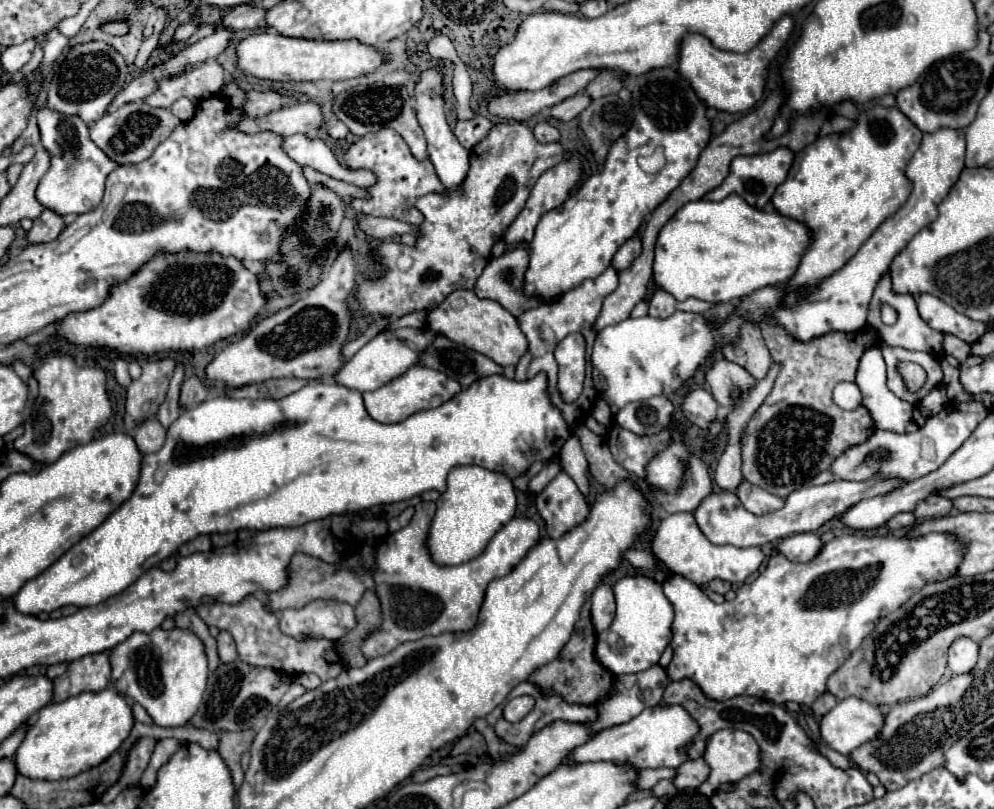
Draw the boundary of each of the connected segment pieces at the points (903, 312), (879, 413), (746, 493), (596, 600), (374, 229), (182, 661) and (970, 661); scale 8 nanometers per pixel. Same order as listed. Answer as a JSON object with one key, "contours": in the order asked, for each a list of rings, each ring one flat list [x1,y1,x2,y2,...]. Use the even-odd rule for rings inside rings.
{"contours":[[[884,273,882,279,878,281,876,289,874,289,874,295,872,295,872,301,870,301,870,311,868,311,868,325,878,333,878,339,880,339,880,345,882,347,892,347,892,345,898,345,898,347,904,347,904,349,910,349,910,351,926,351,926,353,932,353,936,357,942,357,944,355,944,333,942,331,936,331,932,329,918,313,916,309,916,301,910,293,906,295,900,295,892,289,892,279,890,279,890,273],[880,303,888,303,892,305,896,311,898,311,898,321,896,325,888,327,880,321,880,309,878,305]],[[872,343,866,347,864,355,860,357,860,365,856,371,856,385,862,391,862,405,870,411,874,423,878,429,886,429,886,431,896,431,896,433,908,433,908,431,916,431,924,425,924,417,920,415,916,405,910,405,908,401,898,399,896,395,892,395,892,391,886,387,886,363,882,357,882,349,880,345]],[[742,483,740,491,736,495,742,501,742,505,754,515,766,515,766,513,778,511,784,507,784,499,780,499,760,487,752,487,750,483]],[[598,585,592,593,592,623,596,631,606,631,614,619,614,593,610,585]],[[358,215,358,227,362,231,366,231,368,235,376,237,376,239,390,239,394,235,402,235,402,233,412,233,414,237,418,237,418,227,416,225,408,225,404,221,398,221,394,217,388,219,376,219,376,217,368,217,368,215]],[[158,627,152,633,136,633,110,651,110,663,112,663,112,683,116,691,140,703,148,711,152,721,160,727,184,727,194,717,194,713,202,703,202,695,206,691,208,681,208,661,204,655,202,641,190,631,180,629,164,631]],[[960,637,956,639,956,643,952,643,950,651,948,651,948,667,954,675,962,675,972,671,972,667,978,661,978,643,968,639,968,637]]]}

